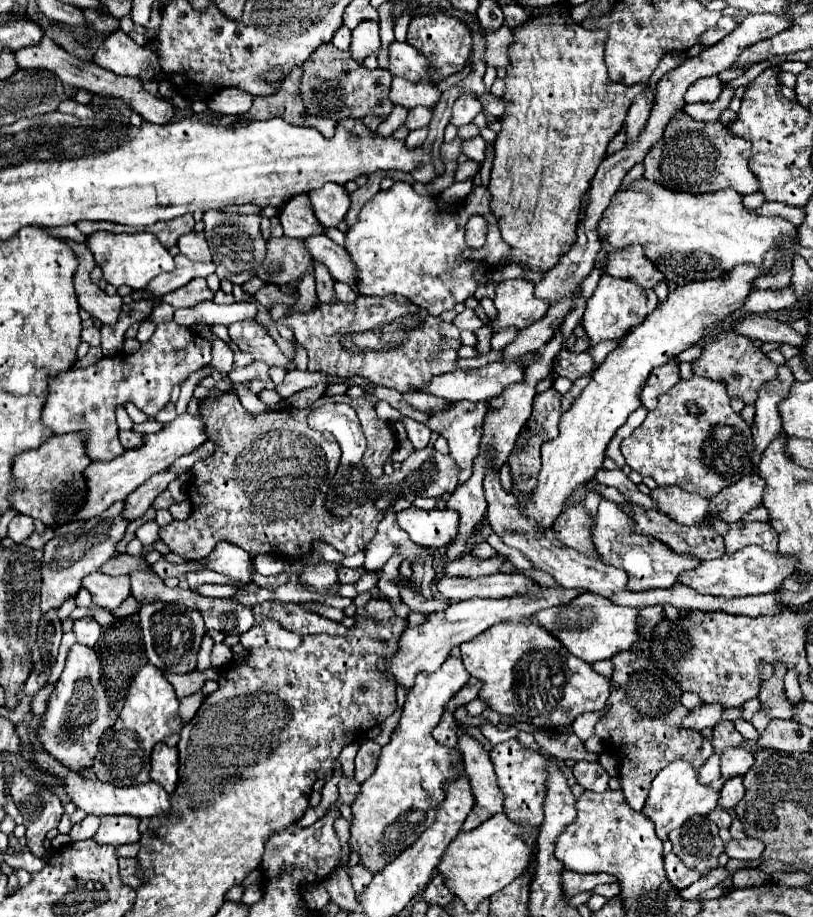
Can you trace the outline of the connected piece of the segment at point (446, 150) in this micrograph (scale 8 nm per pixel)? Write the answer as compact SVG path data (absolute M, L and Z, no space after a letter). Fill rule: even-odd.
M453 139L451 143L441 145L441 153L445 155L445 159L457 159L461 155L461 145L463 145L461 139Z

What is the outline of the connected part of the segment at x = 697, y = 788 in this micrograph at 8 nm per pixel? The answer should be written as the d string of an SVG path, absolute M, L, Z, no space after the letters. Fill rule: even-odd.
M673 761L655 777L649 791L649 799L643 807L643 813L655 823L657 837L661 841L667 841L669 833L681 827L693 815L709 815L717 807L717 799L719 799L719 793L715 789L697 783L695 767L689 767L689 763L685 761Z

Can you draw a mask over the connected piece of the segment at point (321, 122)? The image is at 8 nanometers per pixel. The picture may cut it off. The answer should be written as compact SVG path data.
M303 67L293 69L287 79L283 81L281 89L271 97L253 97L253 107L249 113L241 115L243 121L255 121L255 119L273 119L281 117L293 125L307 125L319 129L325 137L333 137L335 133L335 121L321 119L321 117L305 117L305 109L299 97L299 83L301 83L301 71Z

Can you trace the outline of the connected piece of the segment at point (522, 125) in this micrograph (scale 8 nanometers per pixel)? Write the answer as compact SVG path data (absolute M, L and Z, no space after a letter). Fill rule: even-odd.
M549 5L543 7L541 15L533 15L531 21L517 25L513 29L513 43L507 49L507 57L509 57L509 67L507 67L507 77L505 77L505 115L501 121L501 133L495 139L495 161L493 161L493 169L491 169L491 183L489 183L489 193L491 193L491 211L497 217L499 223L499 231L501 231L501 239L513 249L509 263L517 263L517 265L525 265L529 271L539 271L539 273L547 273L549 269L555 267L555 263L571 249L571 245L577 239L577 213L581 209L581 199L583 193L587 191L587 187L591 185L591 179L601 163L601 159L605 157L607 145L609 141L621 131L625 115L629 111L629 103L633 103L635 95L639 95L645 85L621 85L621 83L613 83L607 75L607 67L603 63L603 43L607 39L607 33L601 29L585 29L579 23L573 23L573 19L569 17L569 9L565 5Z

